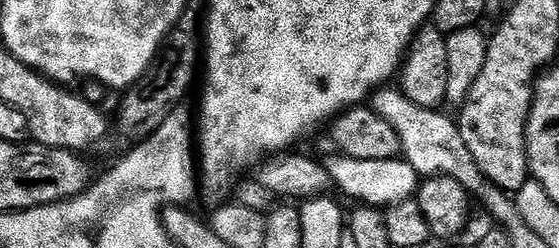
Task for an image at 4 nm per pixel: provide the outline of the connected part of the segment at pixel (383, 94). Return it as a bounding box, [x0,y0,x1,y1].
[370,86,477,178]

